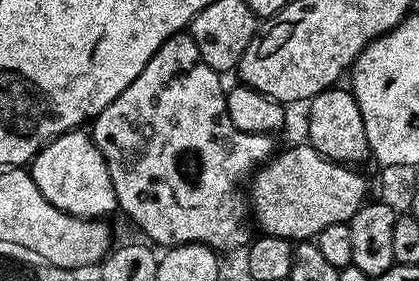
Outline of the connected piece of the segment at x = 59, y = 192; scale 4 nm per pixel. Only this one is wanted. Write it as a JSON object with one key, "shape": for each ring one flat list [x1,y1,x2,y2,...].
{"shape":[[73,130,51,140,32,159,30,175,46,202,58,206,58,210,66,214,81,216,83,220,98,220,117,211,110,170,106,170,106,162,87,131]]}

